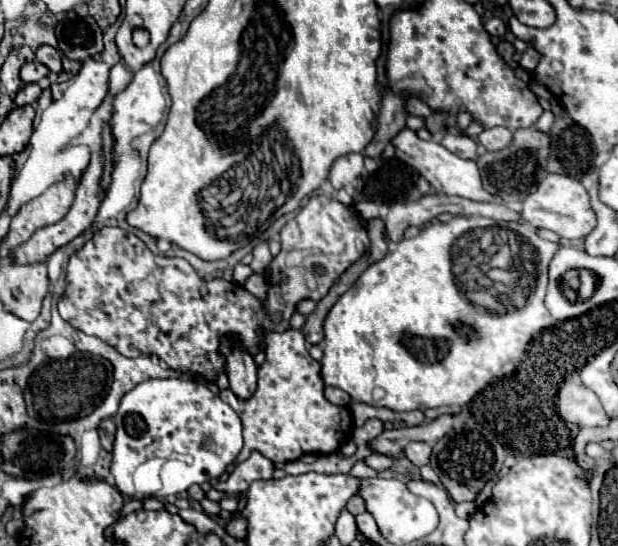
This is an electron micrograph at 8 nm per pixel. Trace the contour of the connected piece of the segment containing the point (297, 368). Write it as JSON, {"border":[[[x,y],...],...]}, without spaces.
{"border":[[[288,329],[288,331],[282,331],[282,333],[276,333],[276,331],[268,333],[268,337],[266,337],[266,361],[258,369],[258,389],[252,395],[252,399],[240,401],[230,389],[220,391],[220,399],[224,403],[228,403],[242,421],[244,447],[242,447],[242,453],[240,453],[238,461],[248,459],[248,455],[252,451],[260,451],[266,459],[270,459],[274,463],[296,461],[304,453],[314,453],[314,455],[336,453],[354,429],[350,411],[346,407],[332,405],[324,397],[324,385],[322,385],[322,377],[320,377],[320,363],[310,357],[310,353],[306,349],[306,339],[304,339],[302,331],[296,331],[296,329]]]}

